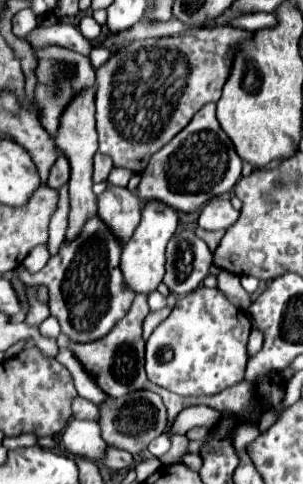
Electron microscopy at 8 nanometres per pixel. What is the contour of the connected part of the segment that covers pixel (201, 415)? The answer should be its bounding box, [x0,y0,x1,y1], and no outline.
[173,405,219,433]

